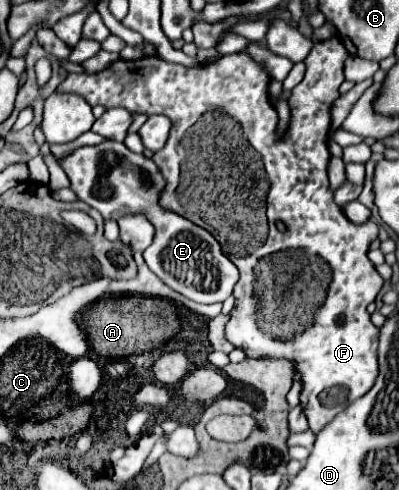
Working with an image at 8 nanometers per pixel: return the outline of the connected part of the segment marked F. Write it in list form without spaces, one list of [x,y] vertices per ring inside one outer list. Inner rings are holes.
[[[331,37],[331,39],[327,39],[327,41],[325,41],[325,43],[315,43],[315,45],[313,45],[313,49],[311,49],[311,51],[309,51],[309,55],[307,55],[307,59],[305,59],[305,65],[307,65],[307,71],[305,71],[305,79],[303,79],[303,83],[299,83],[299,85],[297,85],[297,87],[295,87],[295,89],[293,89],[293,93],[291,93],[291,97],[289,97],[289,105],[291,105],[291,113],[293,113],[293,119],[291,119],[291,127],[289,127],[289,129],[287,129],[287,135],[285,135],[285,137],[281,137],[281,139],[279,139],[279,141],[277,141],[277,135],[275,135],[275,127],[277,127],[277,119],[279,119],[279,117],[277,117],[277,111],[275,111],[275,107],[273,107],[273,103],[271,103],[271,97],[269,97],[269,95],[267,95],[267,85],[269,85],[269,81],[271,81],[271,79],[269,79],[269,77],[267,77],[267,69],[265,69],[265,67],[263,67],[263,65],[261,65],[261,63],[257,63],[257,61],[255,61],[255,59],[253,59],[253,57],[251,57],[251,55],[249,55],[249,53],[247,53],[247,51],[239,51],[239,53],[231,53],[231,55],[223,55],[223,57],[219,57],[219,59],[215,59],[215,61],[213,61],[213,63],[203,63],[203,65],[197,65],[197,67],[185,67],[185,65],[175,65],[175,63],[167,63],[167,61],[163,61],[163,59],[159,59],[159,57],[157,57],[157,55],[151,55],[151,57],[143,57],[143,59],[137,59],[137,61],[123,61],[123,59],[121,59],[121,61],[115,61],[115,63],[111,63],[111,65],[109,65],[109,67],[105,67],[105,69],[103,69],[103,71],[101,71],[101,72],[99,72],[99,73],[96,73],[96,74],[93,74],[93,75],[87,75],[87,74],[79,74],[79,75],[78,75],[78,74],[75,74],[75,73],[70,73],[70,74],[69,74],[69,75],[68,75],[68,76],[67,76],[67,77],[66,77],[66,79],[65,79],[65,81],[63,81],[63,83],[61,83],[61,85],[59,85],[59,87],[57,87],[57,93],[75,93],[75,95],[81,95],[81,97],[83,97],[83,99],[85,99],[85,101],[89,101],[89,105],[91,105],[91,107],[95,107],[95,105],[101,105],[101,107],[105,107],[105,109],[113,109],[113,107],[123,107],[123,109],[127,109],[127,111],[129,111],[129,113],[133,113],[133,115],[135,115],[135,113],[143,113],[143,115],[148,115],[148,116],[149,116],[149,115],[151,115],[151,113],[159,113],[159,115],[165,115],[165,117],[169,117],[169,119],[171,119],[171,123],[173,123],[173,127],[171,127],[171,133],[169,133],[169,138],[168,138],[168,140],[167,140],[167,143],[166,143],[166,144],[165,144],[165,146],[164,146],[164,148],[162,148],[162,149],[161,149],[161,150],[159,150],[159,151],[157,151],[157,152],[156,152],[156,153],[155,153],[155,154],[154,154],[154,155],[153,155],[153,156],[152,156],[152,158],[151,158],[151,159],[152,159],[152,160],[153,160],[153,161],[154,161],[154,162],[155,162],[155,163],[156,163],[156,165],[157,165],[157,166],[158,166],[158,168],[159,168],[159,170],[160,170],[160,172],[161,172],[161,173],[162,173],[162,175],[163,175],[163,177],[164,177],[164,178],[165,178],[165,179],[166,179],[166,180],[167,180],[167,185],[166,185],[166,187],[165,187],[165,189],[164,189],[164,190],[163,190],[163,192],[162,192],[162,193],[161,193],[161,196],[160,196],[160,199],[159,199],[159,203],[160,203],[160,205],[161,205],[161,206],[162,206],[162,207],[163,207],[163,209],[167,209],[167,211],[173,211],[173,213],[177,213],[177,215],[181,215],[181,217],[185,217],[185,219],[189,219],[189,221],[193,221],[193,223],[195,223],[195,225],[199,225],[199,227],[203,227],[203,229],[207,229],[207,231],[209,231],[209,233],[211,233],[211,235],[213,235],[213,237],[215,237],[215,239],[217,239],[217,241],[219,241],[219,243],[221,243],[221,249],[223,249],[223,253],[225,253],[225,257],[229,257],[229,259],[231,259],[231,261],[233,261],[233,263],[235,263],[235,265],[237,265],[237,267],[239,267],[239,271],[241,271],[241,277],[239,277],[239,281],[237,281],[237,285],[235,285],[235,291],[233,291],[233,295],[235,295],[235,299],[237,299],[237,303],[235,303],[235,309],[233,309],[233,311],[231,311],[231,319],[229,319],[229,323],[227,323],[227,327],[225,327],[225,335],[227,335],[227,341],[229,341],[229,343],[233,343],[233,345],[235,345],[235,347],[237,347],[237,349],[241,349],[241,351],[245,351],[245,355],[247,355],[247,357],[255,357],[255,359],[263,359],[263,357],[281,357],[281,359],[289,359],[289,361],[293,361],[293,365],[295,365],[295,369],[297,369],[297,373],[299,373],[299,375],[301,375],[301,379],[303,379],[303,393],[301,393],[301,403],[303,403],[303,407],[305,407],[305,415],[307,415],[307,419],[309,419],[309,427],[311,427],[311,429],[313,429],[313,431],[315,431],[315,433],[319,433],[319,431],[321,431],[321,429],[323,429],[323,427],[325,427],[325,425],[327,425],[327,423],[331,423],[331,421],[333,421],[333,419],[335,419],[335,415],[339,415],[339,413],[341,413],[341,411],[345,411],[345,409],[347,409],[347,405],[351,405],[351,403],[353,403],[353,401],[355,401],[355,399],[359,399],[359,397],[363,397],[363,395],[365,395],[365,393],[367,393],[367,391],[369,391],[369,389],[371,389],[371,387],[373,387],[373,385],[375,385],[375,379],[377,379],[377,375],[379,375],[379,365],[377,365],[377,345],[379,345],[379,343],[377,343],[377,339],[379,339],[379,329],[377,329],[377,327],[375,327],[375,325],[373,325],[373,323],[371,323],[371,315],[369,315],[369,313],[367,313],[367,305],[369,305],[369,303],[373,303],[373,301],[375,301],[375,297],[377,297],[377,293],[379,293],[379,291],[381,291],[381,287],[383,287],[383,279],[381,279],[381,277],[379,277],[379,273],[377,273],[377,271],[375,271],[375,267],[373,267],[373,263],[371,263],[371,261],[369,261],[369,259],[367,259],[367,249],[369,249],[369,245],[371,245],[371,241],[373,241],[373,239],[375,239],[375,237],[377,237],[377,225],[375,225],[375,223],[371,223],[371,221],[367,221],[367,223],[363,223],[363,225],[353,225],[353,223],[351,223],[351,221],[347,221],[347,217],[345,217],[345,215],[343,215],[343,211],[341,211],[341,209],[339,209],[339,207],[337,207],[337,205],[335,205],[335,201],[333,201],[333,193],[331,193],[331,191],[329,191],[329,185],[327,185],[327,163],[329,163],[329,157],[331,157],[331,155],[329,155],[329,149],[327,149],[327,131],[329,131],[329,123],[331,123],[331,117],[329,117],[329,109],[331,109],[331,103],[333,103],[333,101],[335,101],[335,99],[337,99],[337,97],[339,97],[339,85],[341,85],[341,83],[343,83],[343,81],[345,81],[345,75],[343,75],[343,67],[345,67],[345,59],[347,59],[347,57],[349,57],[349,53],[347,53],[347,49],[343,49],[343,43],[341,43],[341,41],[339,41],[339,39],[337,39],[337,37]],[[275,221],[283,221],[283,223],[285,223],[285,225],[287,225],[287,231],[285,231],[285,232],[280,232],[280,231],[277,231],[277,229],[275,229]],[[281,250],[287,250],[287,275],[285,275],[285,273],[283,273],[283,255],[285,255],[285,253],[283,253],[283,251],[281,251]],[[329,389],[335,389],[335,391],[337,391],[337,397],[325,397],[325,395],[329,395]]]

